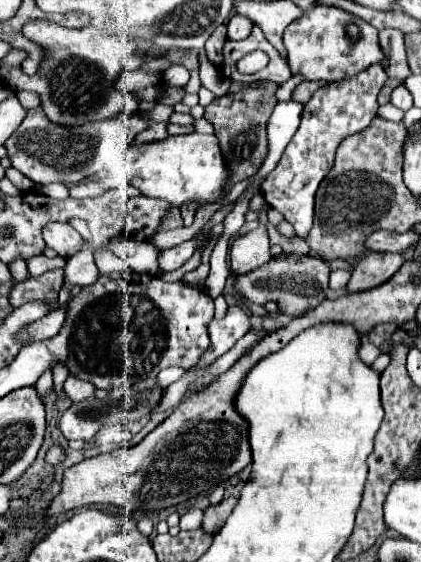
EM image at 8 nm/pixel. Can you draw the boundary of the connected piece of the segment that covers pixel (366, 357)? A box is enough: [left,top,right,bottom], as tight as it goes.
[358,341,380,365]

